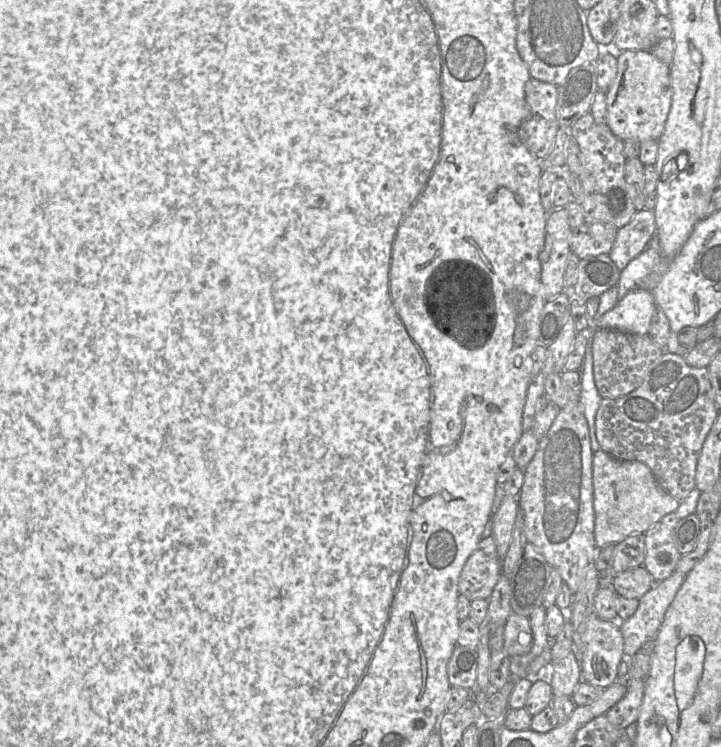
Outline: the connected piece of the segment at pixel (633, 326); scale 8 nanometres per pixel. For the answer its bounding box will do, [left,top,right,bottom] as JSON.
[599,289,657,336]

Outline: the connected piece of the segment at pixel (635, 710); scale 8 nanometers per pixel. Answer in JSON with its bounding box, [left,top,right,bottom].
[605,677,645,729]

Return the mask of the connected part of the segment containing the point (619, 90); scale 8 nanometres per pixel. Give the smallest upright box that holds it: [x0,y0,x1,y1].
[605,50,672,143]

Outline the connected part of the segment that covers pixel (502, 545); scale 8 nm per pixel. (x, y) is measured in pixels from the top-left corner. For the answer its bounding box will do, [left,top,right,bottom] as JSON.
[492,496,518,560]

